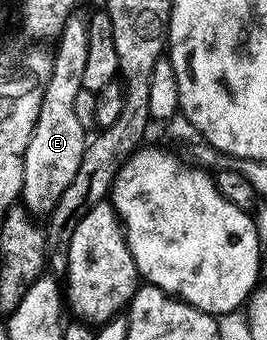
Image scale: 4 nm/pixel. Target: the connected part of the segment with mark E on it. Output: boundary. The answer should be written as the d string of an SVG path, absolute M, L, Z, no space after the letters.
M72 17L63 26L63 33L57 40L57 46L59 48L53 51L51 73L47 76L43 87L43 100L37 125L25 149L21 203L35 217L50 216L61 193L69 189L69 181L73 181L89 142L88 132L83 130L77 113L74 112L74 99L78 91L83 89L85 60L89 54L86 22L82 18L79 20L79 17Z

